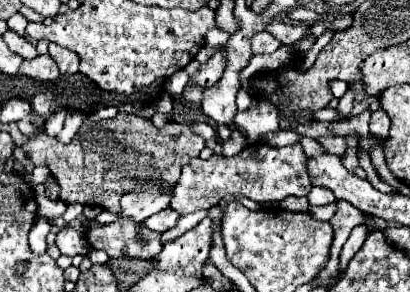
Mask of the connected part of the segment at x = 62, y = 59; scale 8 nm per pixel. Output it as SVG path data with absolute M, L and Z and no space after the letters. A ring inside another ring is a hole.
M50 42L48 47L48 53L60 67L60 73L78 73L78 55L74 51L68 51L68 49L62 49L55 43Z

